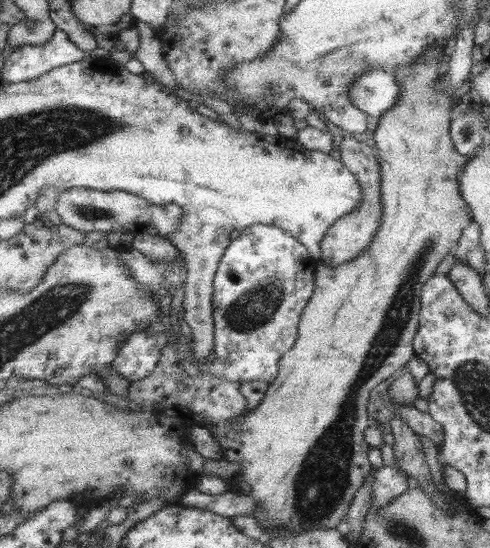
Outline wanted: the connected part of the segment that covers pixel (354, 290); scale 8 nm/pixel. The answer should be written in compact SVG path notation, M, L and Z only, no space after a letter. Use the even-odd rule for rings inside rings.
M431 45L425 55L421 57L414 65L409 67L401 67L396 71L399 82L401 83L401 97L397 101L397 105L388 113L385 113L376 121L374 139L375 147L378 149L379 165L381 167L381 194L383 203L383 214L380 229L374 236L374 241L362 252L358 257L346 263L337 266L327 266L320 263L317 267L317 284L310 298L309 304L305 307L305 311L301 315L301 324L299 327L299 338L294 347L286 352L281 359L281 368L279 375L274 384L269 386L266 396L262 404L254 411L241 415L241 418L233 418L232 420L222 420L217 424L213 431L213 436L222 447L224 459L232 463L238 463L242 466L240 472L233 477L232 491L239 494L250 494L252 499L256 501L256 510L254 516L267 531L270 532L303 532L313 529L332 529L345 528L346 517L349 514L352 503L358 493L360 487L364 485L364 479L370 475L372 471L372 463L368 461L368 449L370 445L366 442L365 433L370 428L370 415L368 415L368 405L370 405L370 393L372 389L376 389L382 381L386 381L388 377L392 377L396 371L404 371L409 365L409 361L417 355L413 343L417 335L421 321L421 295L425 283L434 274L436 265L442 261L442 258L449 253L450 249L455 246L462 229L470 225L472 217L470 217L469 207L462 199L462 193L459 189L459 175L462 173L462 168L469 161L471 156L463 156L455 149L452 139L449 137L449 116L450 116L450 95L452 93L438 93L433 85L437 82L441 74L441 63L445 59L445 45ZM239 421L240 431L234 433L230 431L233 423Z

